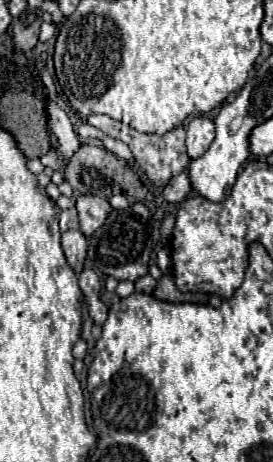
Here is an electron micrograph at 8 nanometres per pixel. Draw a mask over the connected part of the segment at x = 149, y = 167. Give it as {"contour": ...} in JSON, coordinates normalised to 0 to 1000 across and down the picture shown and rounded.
{"contour":[[[337,247],[315,255],[315,264],[359,281],[374,281],[381,290],[396,290],[403,299],[425,299],[425,303],[447,303],[476,316],[505,359],[527,368],[527,377],[549,385],[557,398],[571,403],[608,403],[615,390],[645,377],[659,377],[674,368],[674,277],[652,273],[623,286],[608,286],[601,294],[571,294],[571,290],[520,290],[520,286],[498,286],[491,277],[432,264],[432,260],[410,260],[396,251],[366,251],[366,247]]]}

